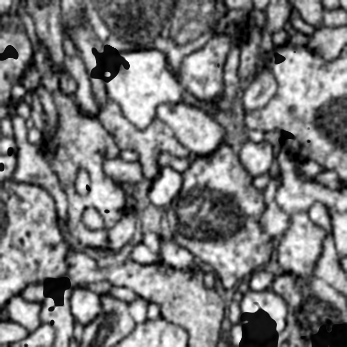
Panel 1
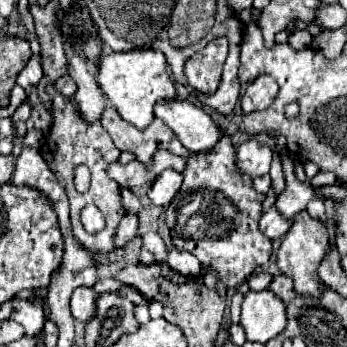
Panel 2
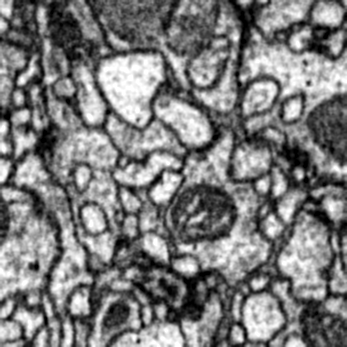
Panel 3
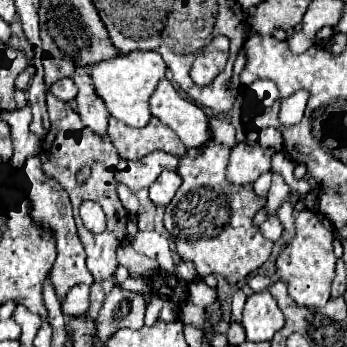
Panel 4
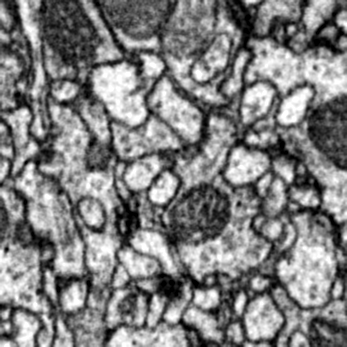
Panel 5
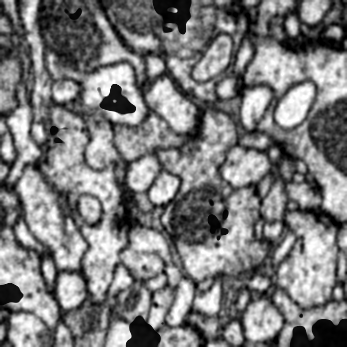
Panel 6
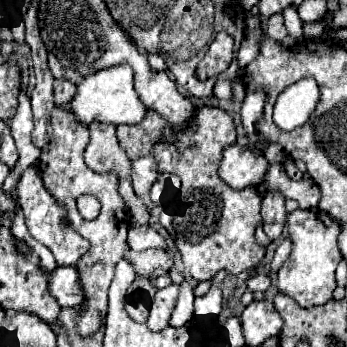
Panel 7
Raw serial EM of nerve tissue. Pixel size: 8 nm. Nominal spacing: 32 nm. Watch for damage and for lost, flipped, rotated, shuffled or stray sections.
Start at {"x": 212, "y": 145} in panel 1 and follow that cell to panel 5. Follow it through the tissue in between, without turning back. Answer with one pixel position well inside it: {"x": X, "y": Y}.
{"x": 189, "y": 122}

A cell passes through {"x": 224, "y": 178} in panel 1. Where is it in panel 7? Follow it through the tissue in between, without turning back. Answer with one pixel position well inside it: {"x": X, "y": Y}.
{"x": 213, "y": 227}

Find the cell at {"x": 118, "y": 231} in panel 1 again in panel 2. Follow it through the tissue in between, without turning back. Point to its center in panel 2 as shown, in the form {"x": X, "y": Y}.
{"x": 127, "y": 231}

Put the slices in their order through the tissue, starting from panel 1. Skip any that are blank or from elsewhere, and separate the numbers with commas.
1, 2, 3, 4, 5, 6, 7

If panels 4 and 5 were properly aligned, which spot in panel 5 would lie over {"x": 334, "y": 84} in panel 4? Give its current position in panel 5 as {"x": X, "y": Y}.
{"x": 334, "y": 84}

